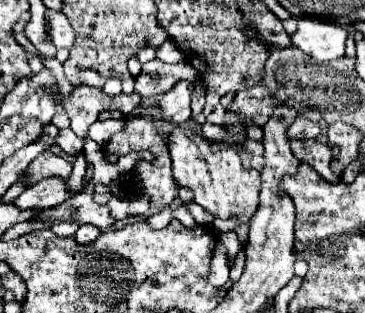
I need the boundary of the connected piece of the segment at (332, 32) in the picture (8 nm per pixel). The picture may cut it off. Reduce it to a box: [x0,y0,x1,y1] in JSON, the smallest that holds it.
[292,18,346,62]

